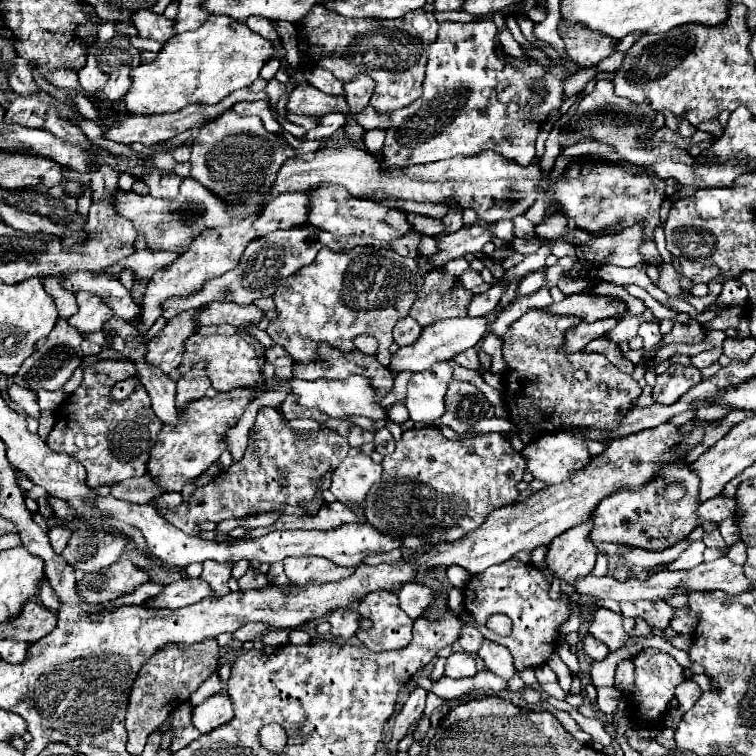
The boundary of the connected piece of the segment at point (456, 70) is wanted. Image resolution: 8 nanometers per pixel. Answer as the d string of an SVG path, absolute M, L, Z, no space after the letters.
M476 21L476 23L442 23L438 31L438 41L430 45L424 93L418 101L408 105L406 109L398 109L392 113L392 127L386 129L382 169L388 167L410 167L420 163L432 163L438 159L448 159L456 155L476 155L482 151L502 153L508 161L518 161L518 165L528 165L534 161L534 143L540 131L540 125L546 121L552 109L562 105L562 81L564 77L578 71L578 67L570 61L568 55L560 55L566 59L566 69L552 63L548 69L530 63L506 63L494 55L494 23L492 21Z

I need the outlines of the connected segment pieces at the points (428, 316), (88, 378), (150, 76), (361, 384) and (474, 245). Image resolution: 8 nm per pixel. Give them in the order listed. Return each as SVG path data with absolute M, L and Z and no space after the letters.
M434 269L424 275L424 287L410 307L410 317L422 327L428 327L438 319L466 317L470 297L472 293L446 269Z
M104 359L92 363L84 369L82 385L54 411L56 423L48 435L48 447L78 459L86 469L88 485L112 487L124 479L142 477L146 473L146 461L154 441L158 441L162 421L154 415L150 397L142 385L138 385L128 397L130 401L110 401L110 387L116 381L132 377L134 373L134 363L128 359Z
M208 17L208 21L200 29L176 35L174 39L170 39L162 47L162 51L156 55L154 61L142 63L134 69L132 87L124 97L126 109L132 115L160 115L160 113L180 111L188 105L214 105L214 103L220 103L232 91L250 87L258 79L258 73L260 73L262 65L266 61L270 61L272 57L274 57L272 43L266 41L262 35L250 31L244 23L232 21L230 17Z
M350 375L348 379L342 381L332 381L332 379L316 379L316 381L304 381L304 379L290 379L282 381L284 385L290 385L290 393L296 399L296 405L306 407L306 409L318 409L326 413L328 417L348 417L348 415L364 415L372 421L382 421L388 417L388 409L380 405L378 393L374 393L374 387L370 385L368 377L358 377Z
M478 221L472 227L462 227L456 233L444 235L442 241L438 243L440 253L432 257L434 265L442 267L450 259L464 257L466 253L482 251L482 247L488 243L488 225L492 225L492 223Z

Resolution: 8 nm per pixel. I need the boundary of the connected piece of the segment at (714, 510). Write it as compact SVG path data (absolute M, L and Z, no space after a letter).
M718 495L718 497L712 497L710 501L704 501L698 509L698 523L702 525L704 521L724 521L728 517L734 517L736 513L736 499L734 497L728 497L728 495Z

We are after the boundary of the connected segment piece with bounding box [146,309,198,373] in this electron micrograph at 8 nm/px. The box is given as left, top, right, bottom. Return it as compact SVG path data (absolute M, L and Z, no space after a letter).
M196 309L182 311L174 319L168 321L168 325L148 341L148 351L146 351L146 363L162 369L162 373L170 373L176 369L182 361L184 353L184 341L194 333L198 327L194 323Z

